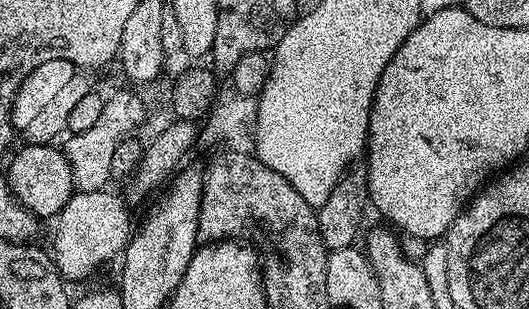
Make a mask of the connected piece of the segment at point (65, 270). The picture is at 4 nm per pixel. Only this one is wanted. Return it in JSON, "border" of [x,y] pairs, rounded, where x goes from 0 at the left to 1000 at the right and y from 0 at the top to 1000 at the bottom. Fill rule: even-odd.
{"border":[[[191,615],[185,621],[138,618],[136,638],[110,680],[106,699],[96,702],[98,725],[98,803],[95,825],[104,845],[106,871],[123,909],[159,906],[187,854],[212,841],[233,819],[244,773],[246,735],[242,738],[242,686],[234,660],[212,625],[212,615]]]}

